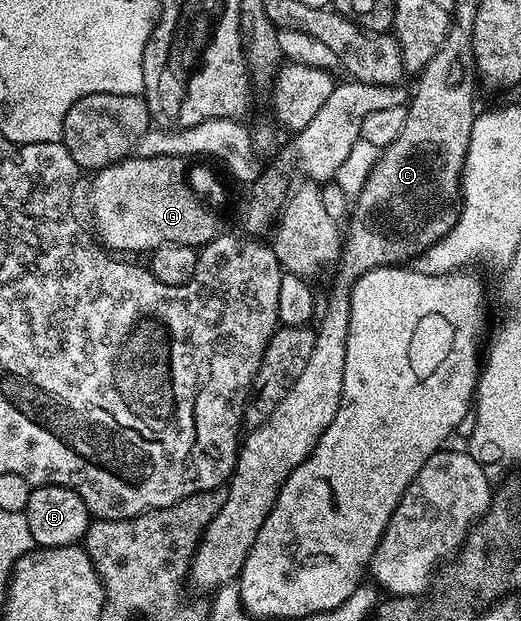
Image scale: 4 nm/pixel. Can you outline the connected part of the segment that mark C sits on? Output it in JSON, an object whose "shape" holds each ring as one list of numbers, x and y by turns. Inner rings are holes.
{"shape":[[453,18,450,19,450,28,447,29,445,37,442,38,440,44,435,48,432,59,426,61,426,65,417,74,418,86,414,89,414,98,411,99,410,105,411,109,408,109,406,113,406,122,402,125,402,132,396,135,396,140,398,140,398,145,393,145,394,149,387,147,390,153,381,150,381,154,386,157,386,161,378,158,374,166,378,168,378,173,372,173,374,177,368,175,367,179,370,180,370,185,364,183,363,187,366,189,366,193,360,191,357,195,356,200,353,202,352,207,354,207,358,213,354,212,351,208,348,213,348,217,354,220,354,237,350,237,350,245,345,242,341,242,340,245,340,256,336,262,336,270,338,269,338,278,334,281,334,290,330,293,330,302,326,305,326,310,322,313,322,322,316,325,316,335,315,335,315,346,312,347,311,357,307,361,307,366,304,367,304,371,301,372,300,377,295,379,295,383,288,390,287,394,284,395,283,399,270,413,265,414,264,420,266,421,263,425,258,425,250,434,245,434,244,440,241,442,240,448,238,450,238,459,234,462,234,472,230,474,228,478,228,486,230,485,230,490,224,493,222,497,222,506,218,508,217,513,214,514,214,518,207,523,205,529,202,530,201,537,198,538,197,545,194,546,194,551,192,556,188,561,188,581,195,585,198,589,210,589,209,591,217,590,219,587,227,584,231,579,237,578,238,574,242,572,242,565,246,561,247,555,250,554,250,544,254,541,255,534,258,533,258,528,261,527,262,521,269,512,271,506,274,505,274,498,277,496,278,490,283,481,286,480,288,476,295,467,303,461,303,459,308,456,310,450,313,449,315,441,318,440,319,433,323,433,328,427,328,423,336,415,338,410,338,400,342,398,342,372,344,371,344,351,346,350,346,332,348,331,348,319,350,318,350,286,353,285,356,278,358,278,361,273,367,273,370,269,375,269,381,265,398,265,399,263,409,262,412,258,415,258,420,252,429,248,436,240,446,235,449,231,453,222,455,220,454,215,450,211,450,204,455,204,456,198,460,193,460,176,462,164,464,163,465,153,467,151,467,143,469,139,469,132,471,130,471,125,476,116,476,108,474,109,474,85,476,86,475,78,472,74,475,72,474,68,474,52,472,51,472,25,462,25,462,21,456,21]]}

